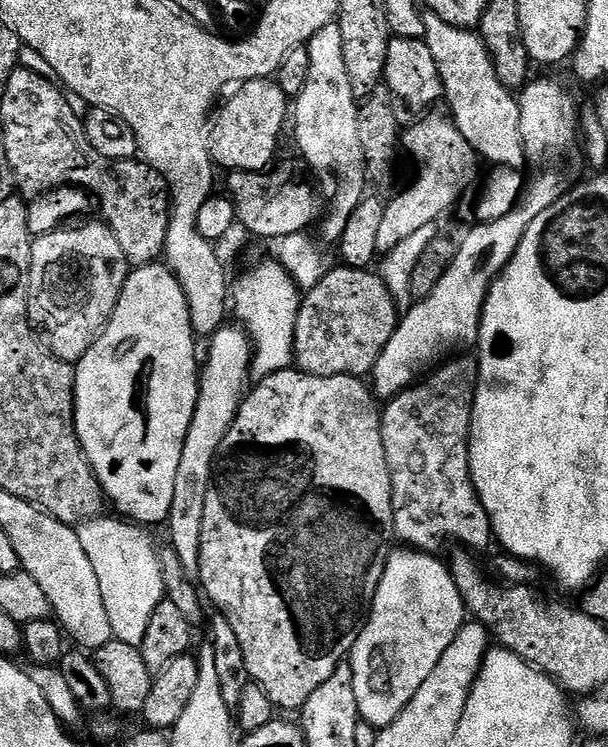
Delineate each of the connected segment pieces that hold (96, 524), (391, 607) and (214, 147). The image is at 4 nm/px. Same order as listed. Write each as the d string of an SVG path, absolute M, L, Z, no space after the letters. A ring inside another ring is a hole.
M104 519L85 520L79 525L76 528L78 542L82 542L82 550L86 550L86 558L90 558L94 566L113 637L139 648L142 638L146 638L146 626L150 626L150 614L154 614L166 598L158 544L135 522Z
M407 546L393 551L384 567L372 610L364 621L364 629L354 642L350 653L350 663L354 674L354 698L358 698L358 710L361 721L366 721L379 730L390 726L408 703L418 694L418 686L430 678L434 666L438 666L438 658L446 654L446 646L454 642L454 638L466 623L464 599L452 577L452 569L447 563L440 561L439 555L413 550Z
M272 78L246 80L236 90L224 105L219 105L220 117L215 117L210 128L208 155L213 165L221 164L228 172L263 172L277 159L276 139L284 128L284 119L289 119L290 97Z

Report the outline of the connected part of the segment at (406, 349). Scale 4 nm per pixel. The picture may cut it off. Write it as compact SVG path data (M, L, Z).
M535 80L525 84L518 96L522 156L528 159L528 164L532 167L532 181L527 181L526 187L520 193L520 201L510 210L510 214L506 214L506 218L498 218L489 224L477 223L476 228L470 229L465 234L464 241L462 239L459 241L456 257L450 270L446 270L446 274L442 274L442 282L438 282L438 286L434 286L431 294L417 299L416 305L409 312L405 311L401 315L396 333L392 335L390 342L386 342L386 350L382 350L376 367L370 373L370 380L374 385L374 392L377 397L394 397L404 391L405 388L412 387L429 370L435 369L457 354L467 353L477 347L480 339L480 323L484 313L484 303L488 297L489 288L492 287L497 276L504 271L510 258L514 258L530 222L534 222L534 218L538 218L538 214L542 214L542 210L554 206L554 202L558 202L558 198L564 195L566 191L564 171L568 168L568 159L572 156L572 147L575 144L577 147L578 144L576 100L556 80Z

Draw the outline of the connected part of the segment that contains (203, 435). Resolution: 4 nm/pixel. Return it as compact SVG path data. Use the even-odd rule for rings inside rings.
M225 326L210 338L208 361L203 361L200 372L200 397L182 446L182 458L178 462L178 475L174 478L174 503L166 521L171 547L176 549L182 566L193 574L200 570L200 547L202 546L202 517L206 511L206 494L210 494L212 467L222 438L230 430L240 409L240 402L246 395L244 383L250 380L252 367L252 339L243 327Z

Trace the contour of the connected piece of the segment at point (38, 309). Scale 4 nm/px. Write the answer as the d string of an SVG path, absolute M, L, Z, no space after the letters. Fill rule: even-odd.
M92 222L62 228L32 241L28 319L46 337L52 355L71 365L82 359L104 332L130 271L116 233L107 223L88 223Z

